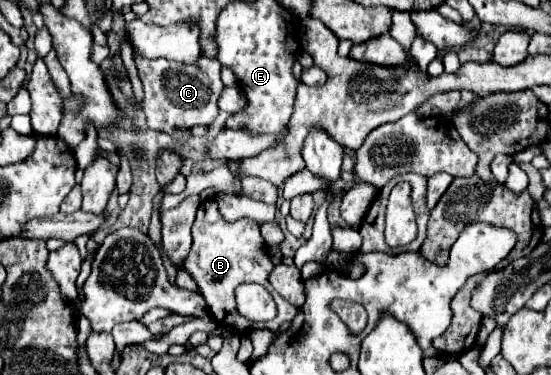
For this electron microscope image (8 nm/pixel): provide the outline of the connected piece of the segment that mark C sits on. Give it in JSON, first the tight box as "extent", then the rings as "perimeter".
{"extent":[136,56,224,146],"perimeter":[[[136,56],[136,66],[140,80],[144,84],[144,112],[146,112],[146,122],[150,128],[166,132],[176,140],[176,146],[180,142],[192,138],[192,128],[198,124],[212,124],[218,116],[218,98],[224,90],[224,84],[220,80],[220,62],[218,60],[208,60],[204,56],[198,58],[196,64],[178,64],[178,62],[168,62],[168,60],[142,60]]]}

